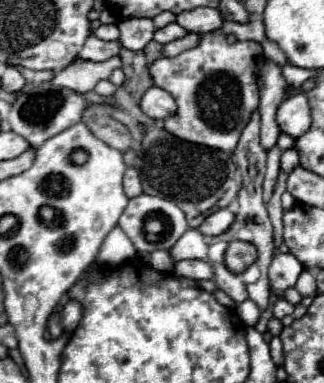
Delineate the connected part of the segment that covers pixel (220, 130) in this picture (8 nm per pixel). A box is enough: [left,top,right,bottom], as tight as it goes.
[150,31,262,153]

